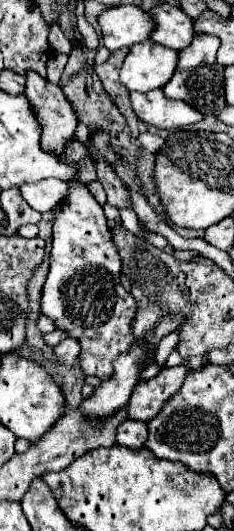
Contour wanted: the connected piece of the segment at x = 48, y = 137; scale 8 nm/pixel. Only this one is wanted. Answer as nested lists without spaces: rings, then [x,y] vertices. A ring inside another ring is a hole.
[[[28,71],[24,93],[42,123],[42,147],[60,153],[78,125],[76,113],[62,87],[40,77],[36,71]]]

